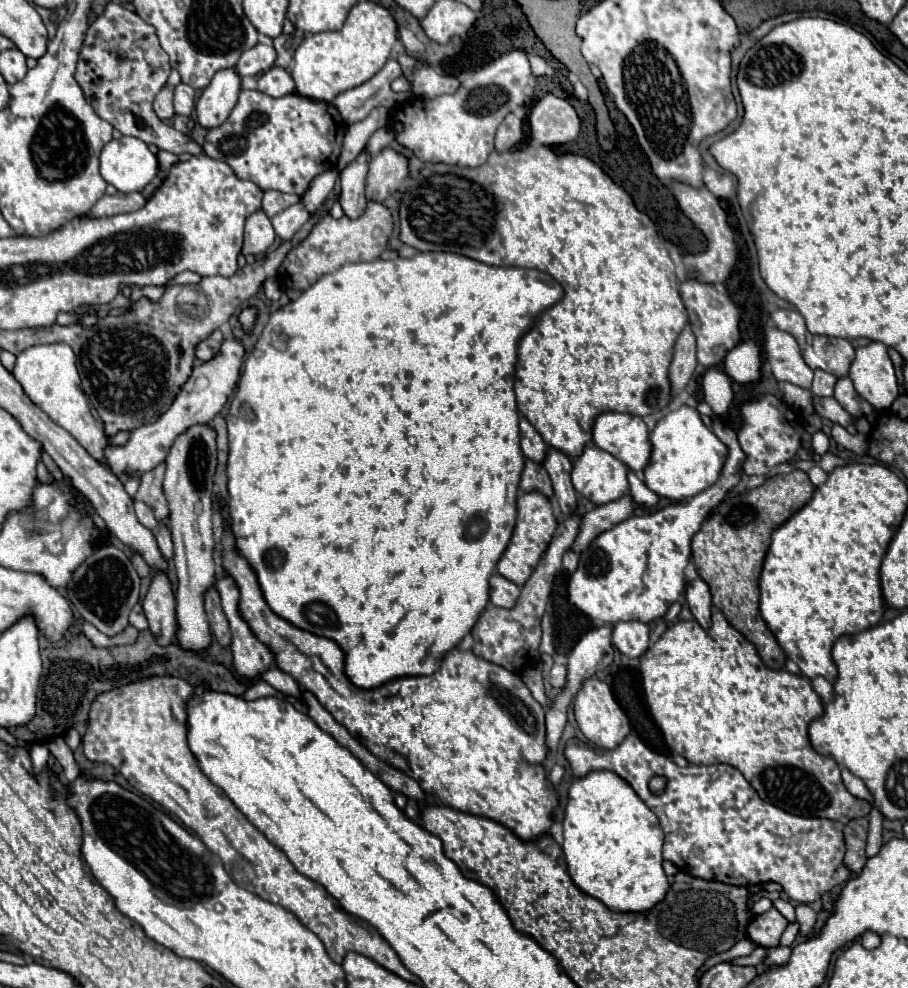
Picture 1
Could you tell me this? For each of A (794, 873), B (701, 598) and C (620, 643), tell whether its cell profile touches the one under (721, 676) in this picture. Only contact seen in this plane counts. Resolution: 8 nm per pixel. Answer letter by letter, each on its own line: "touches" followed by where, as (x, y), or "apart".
A: touches (761, 797)
B: touches (701, 625)
C: touches (646, 650)

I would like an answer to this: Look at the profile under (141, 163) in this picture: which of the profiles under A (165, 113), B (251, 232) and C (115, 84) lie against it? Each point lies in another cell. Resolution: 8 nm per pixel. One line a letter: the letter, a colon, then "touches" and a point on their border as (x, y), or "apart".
A: apart
B: apart
C: touches (139, 139)

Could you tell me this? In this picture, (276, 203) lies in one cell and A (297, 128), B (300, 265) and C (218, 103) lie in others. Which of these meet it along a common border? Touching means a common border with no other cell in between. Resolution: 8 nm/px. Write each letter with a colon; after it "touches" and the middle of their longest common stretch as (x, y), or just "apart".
A: touches (282, 191)
B: apart
C: apart

